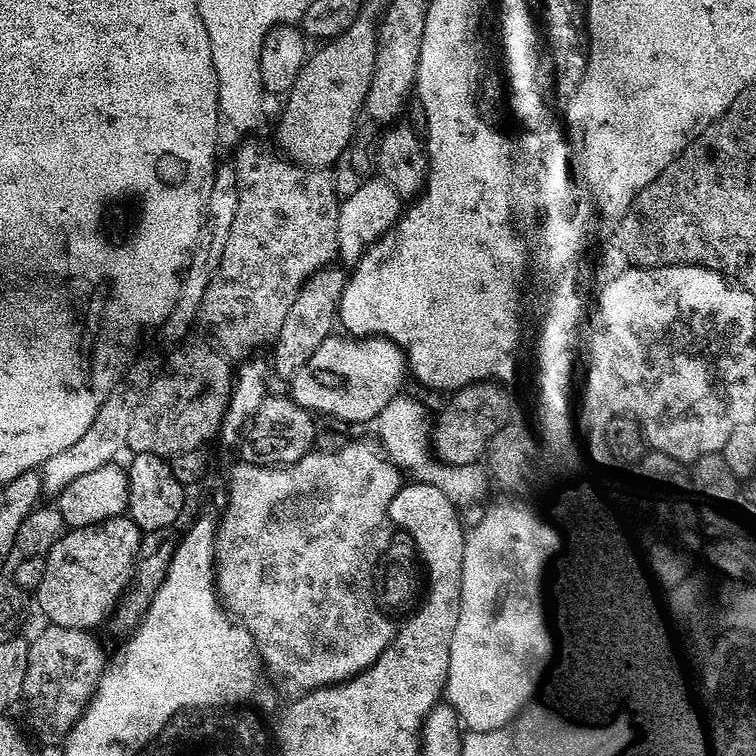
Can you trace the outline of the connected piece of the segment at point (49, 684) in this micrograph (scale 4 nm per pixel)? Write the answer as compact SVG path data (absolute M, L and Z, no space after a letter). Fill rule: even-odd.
M49 624L44 628L35 639L29 641L20 706L24 708L27 726L40 741L59 745L70 735L92 700L108 661L91 631Z

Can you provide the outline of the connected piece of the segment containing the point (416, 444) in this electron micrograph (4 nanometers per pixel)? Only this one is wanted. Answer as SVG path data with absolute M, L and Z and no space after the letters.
M397 394L383 407L372 421L381 442L383 451L397 467L410 470L417 483L438 487L443 496L457 508L463 523L467 527L476 525L482 518L484 506L482 500L486 494L490 477L481 463L446 464L436 459L432 453L431 435L434 431L432 414L416 398Z

